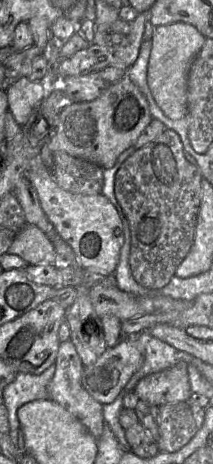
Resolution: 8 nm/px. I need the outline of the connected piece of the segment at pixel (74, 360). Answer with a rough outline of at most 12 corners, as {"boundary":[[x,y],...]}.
{"boundary":[[60,343],[47,396],[98,440],[103,405],[84,390],[74,344]]}

